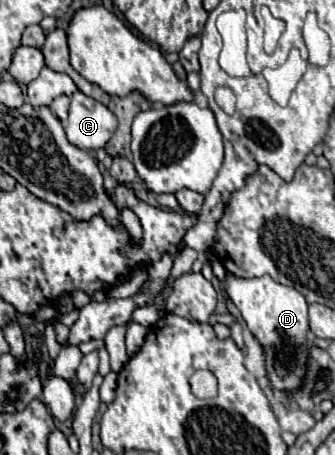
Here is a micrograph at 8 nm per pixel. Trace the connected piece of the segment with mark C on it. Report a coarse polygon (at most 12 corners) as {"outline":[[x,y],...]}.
{"outline":[[76,92],[66,136],[84,150],[98,150],[118,128],[100,102]]}

